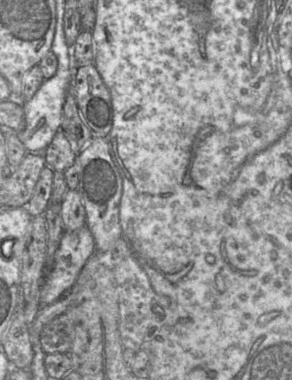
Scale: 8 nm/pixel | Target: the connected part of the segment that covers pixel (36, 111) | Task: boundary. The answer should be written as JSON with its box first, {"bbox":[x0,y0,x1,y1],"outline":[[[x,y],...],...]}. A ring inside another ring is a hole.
{"bbox":[16,19,78,158],"outline":[[[57,19],[51,51],[56,55],[58,60],[57,71],[54,76],[43,81],[30,100],[22,102],[26,125],[23,131],[16,133],[27,152],[43,156],[44,158],[46,148],[51,143],[57,131],[61,129],[66,94],[74,79],[74,70],[78,67],[74,65],[72,48],[67,44],[65,39],[63,19]]]}

